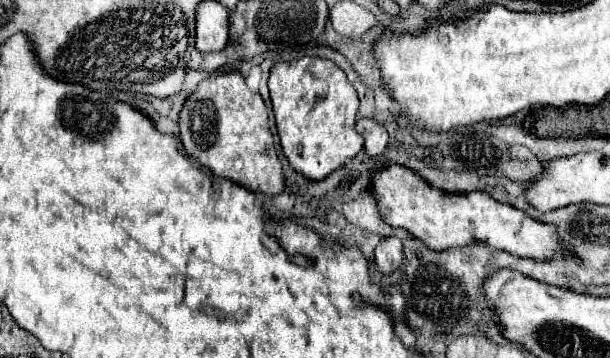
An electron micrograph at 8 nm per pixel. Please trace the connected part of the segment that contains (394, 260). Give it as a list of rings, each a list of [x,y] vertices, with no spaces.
[[[384,237],[374,249],[374,265],[384,275],[392,273],[402,263],[402,241],[398,237]]]

